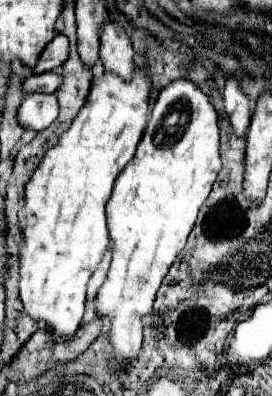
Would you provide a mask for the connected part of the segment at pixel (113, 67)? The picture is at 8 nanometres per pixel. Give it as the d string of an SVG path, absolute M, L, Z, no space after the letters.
M107 20L103 24L103 34L101 34L101 48L99 54L103 58L105 70L111 70L115 74L119 74L121 78L129 80L133 74L133 44L129 40L129 36L125 34L123 26L115 20Z

